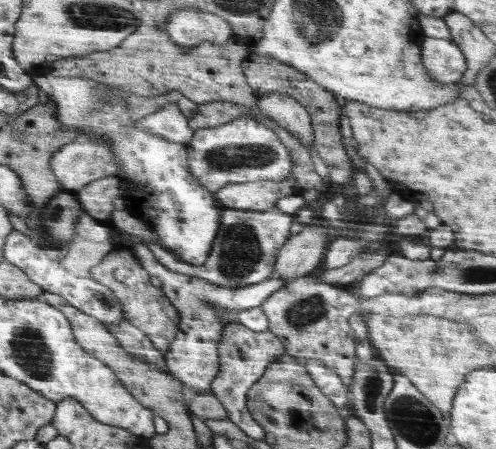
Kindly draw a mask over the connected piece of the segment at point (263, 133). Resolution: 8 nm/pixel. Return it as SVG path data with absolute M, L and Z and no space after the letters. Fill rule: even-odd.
M248 117L240 118L233 120L231 123L220 125L218 128L202 128L196 130L194 136L192 136L191 141L188 145L188 155L187 161L191 167L192 176L201 184L204 185L204 188L207 188L210 193L215 193L219 191L220 188L226 186L227 184L234 183L255 183L256 181L262 180L274 180L279 182L284 182L289 178L291 174L291 168L294 166L294 161L291 159L290 150L287 148L287 145L283 143L281 138L274 132L274 130L267 128L267 125L260 124L259 121L254 119L249 119Z

